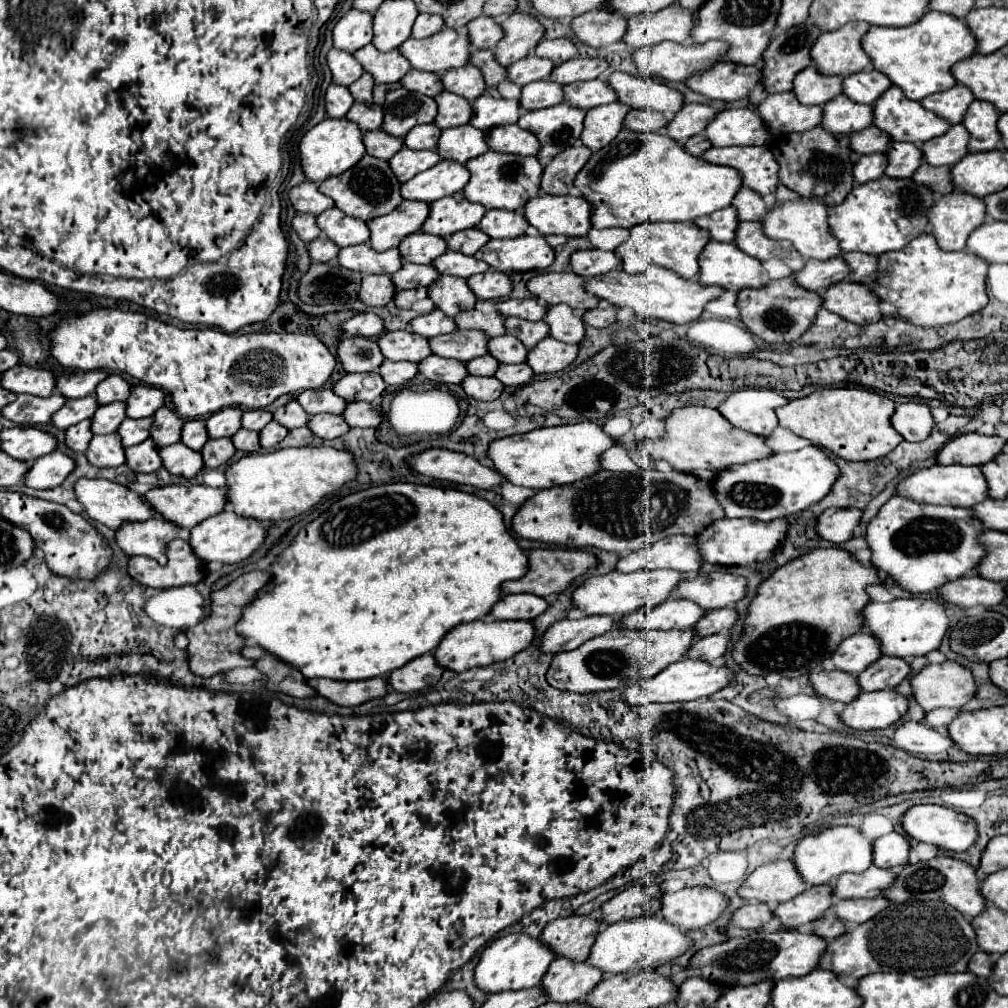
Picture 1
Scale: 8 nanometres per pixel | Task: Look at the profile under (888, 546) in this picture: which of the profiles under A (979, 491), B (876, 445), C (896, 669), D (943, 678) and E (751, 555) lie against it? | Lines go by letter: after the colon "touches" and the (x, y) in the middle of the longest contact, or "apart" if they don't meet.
A: touches (931, 504)
B: apart
C: apart
D: apart
E: apart

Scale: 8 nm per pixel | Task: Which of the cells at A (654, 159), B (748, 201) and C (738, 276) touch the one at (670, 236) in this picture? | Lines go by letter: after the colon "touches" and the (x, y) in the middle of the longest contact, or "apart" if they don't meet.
A: touches (660, 222)
B: apart
C: touches (699, 257)

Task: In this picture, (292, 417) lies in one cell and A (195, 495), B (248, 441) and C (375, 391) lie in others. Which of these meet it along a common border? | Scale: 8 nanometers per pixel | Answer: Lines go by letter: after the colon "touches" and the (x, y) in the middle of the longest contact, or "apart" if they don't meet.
A: apart
B: apart
C: apart

